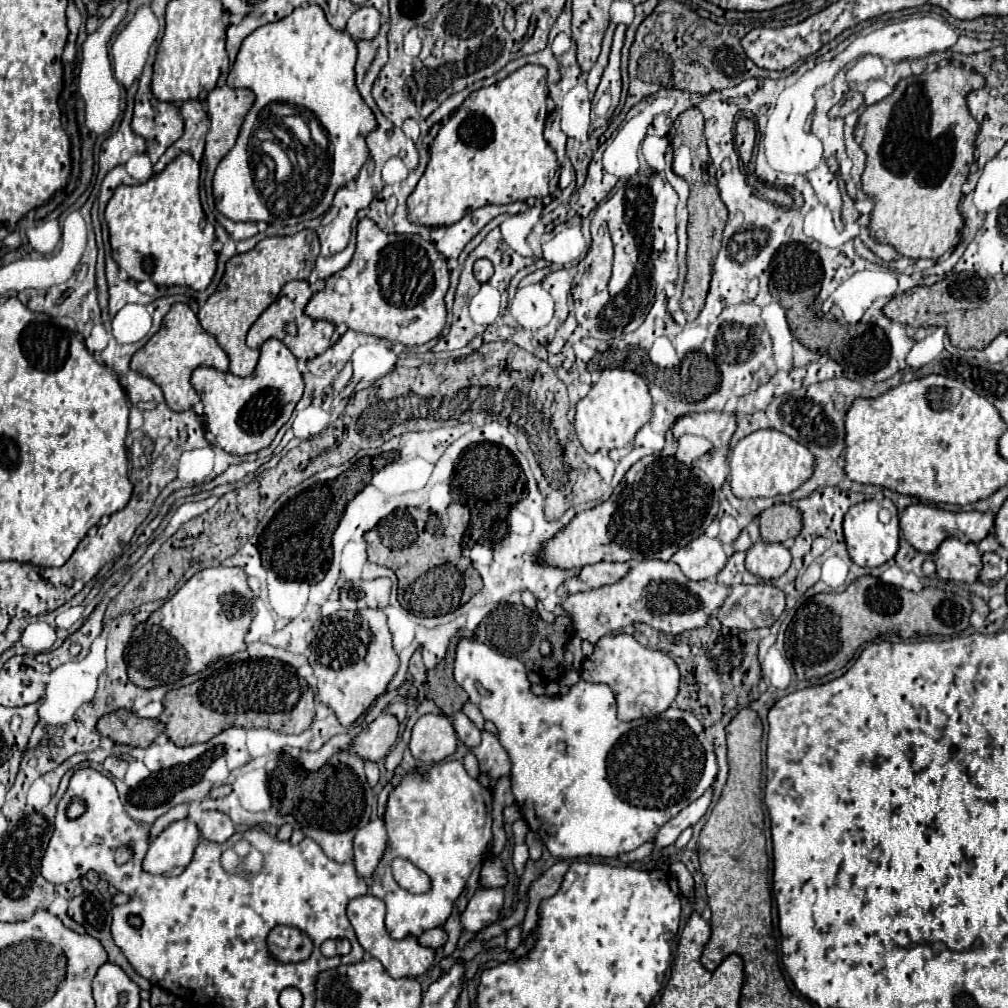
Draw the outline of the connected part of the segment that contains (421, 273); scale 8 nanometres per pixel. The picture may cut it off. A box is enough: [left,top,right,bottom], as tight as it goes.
[305,219,449,347]

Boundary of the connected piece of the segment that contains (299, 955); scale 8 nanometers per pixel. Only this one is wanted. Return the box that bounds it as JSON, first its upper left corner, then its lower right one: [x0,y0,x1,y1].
[267,925,309,963]

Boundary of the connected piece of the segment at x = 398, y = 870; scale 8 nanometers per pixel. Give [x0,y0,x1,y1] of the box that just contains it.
[392,859,431,893]

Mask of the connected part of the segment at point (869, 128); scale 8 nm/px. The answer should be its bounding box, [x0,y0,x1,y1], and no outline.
[855,65,985,259]

